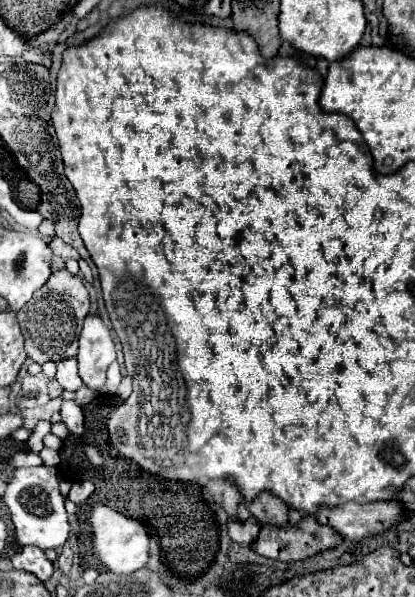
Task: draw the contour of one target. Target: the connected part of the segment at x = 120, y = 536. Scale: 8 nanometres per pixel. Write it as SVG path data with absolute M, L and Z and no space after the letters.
M98 505L90 511L88 517L92 529L94 529L94 551L98 553L98 559L112 571L120 575L134 573L142 569L148 563L148 545L150 545L150 535L144 527L144 523L126 517L122 513L116 513L110 507Z

